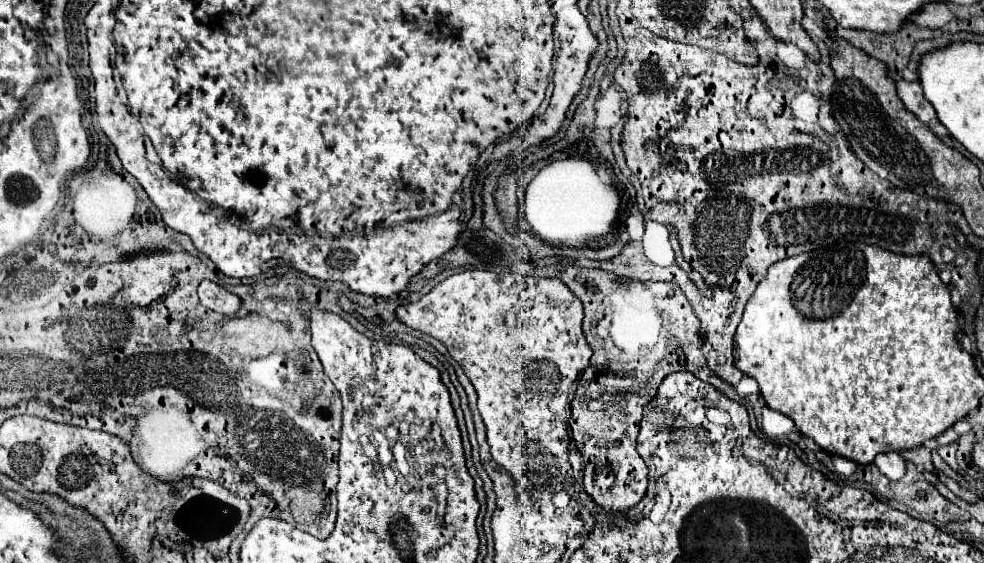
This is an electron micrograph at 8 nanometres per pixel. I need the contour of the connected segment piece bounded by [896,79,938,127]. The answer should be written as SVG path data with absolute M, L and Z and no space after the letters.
M898 79L896 85L898 85L900 99L908 107L908 111L912 111L922 123L934 127L938 123L938 119L936 119L934 107L924 99L922 85L920 83L910 83L910 81L904 81L904 79Z

